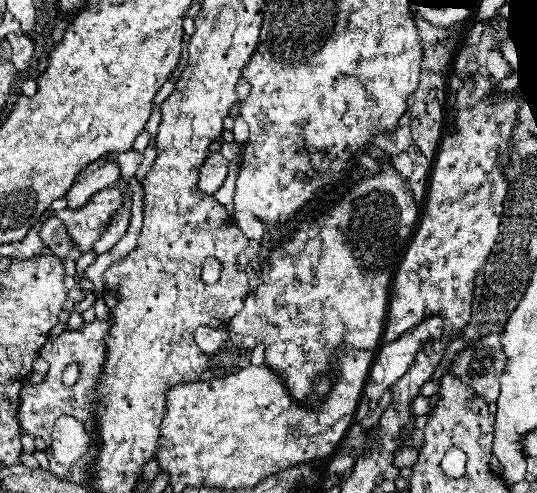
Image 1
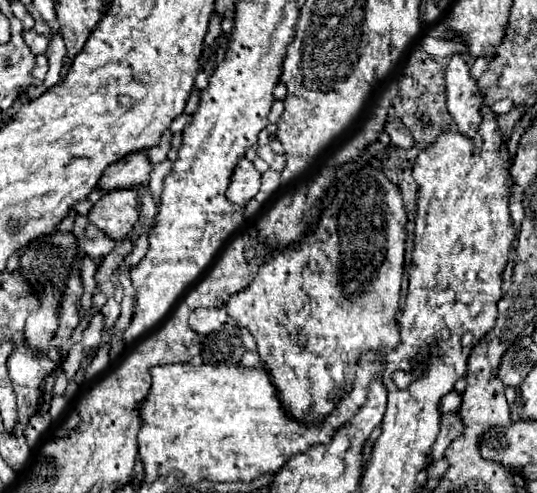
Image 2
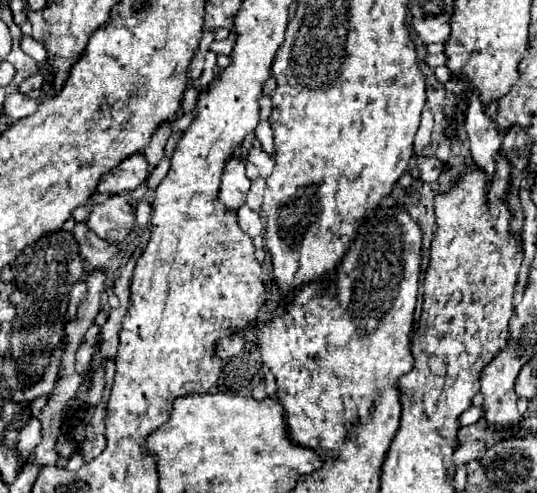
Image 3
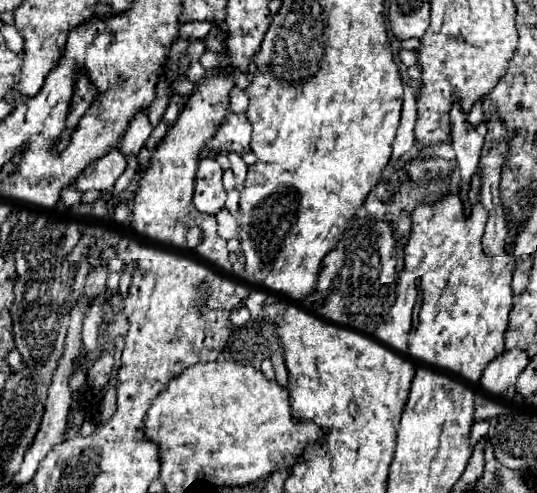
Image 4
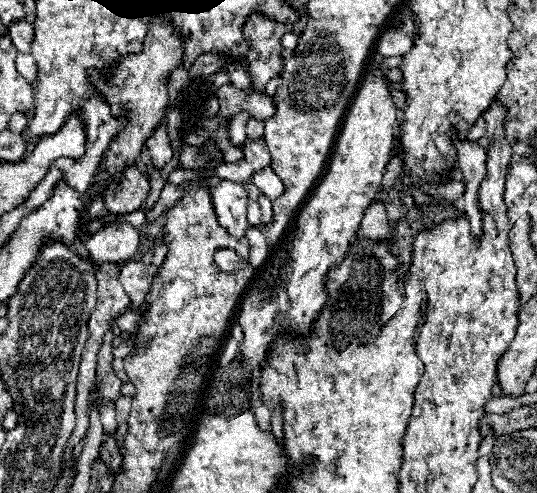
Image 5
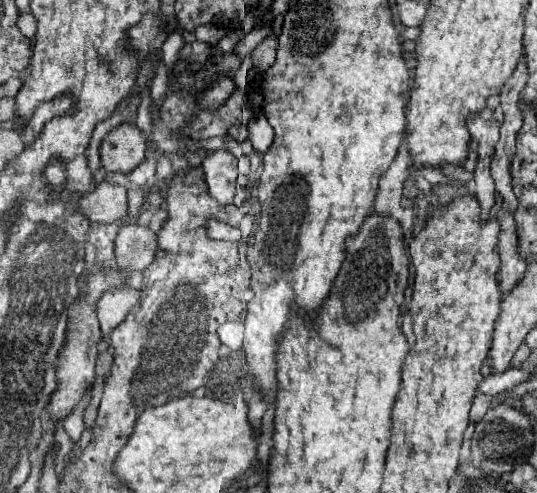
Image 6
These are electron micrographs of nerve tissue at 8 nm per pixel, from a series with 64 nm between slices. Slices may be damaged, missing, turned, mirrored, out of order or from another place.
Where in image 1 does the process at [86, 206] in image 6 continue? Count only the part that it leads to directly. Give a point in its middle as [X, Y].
[84, 225]

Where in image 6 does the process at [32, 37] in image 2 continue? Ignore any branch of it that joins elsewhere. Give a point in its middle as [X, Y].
[27, 20]

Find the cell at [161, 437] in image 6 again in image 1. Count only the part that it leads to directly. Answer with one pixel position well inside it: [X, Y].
[228, 433]

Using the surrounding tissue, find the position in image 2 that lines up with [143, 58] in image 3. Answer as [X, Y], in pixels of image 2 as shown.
[148, 50]

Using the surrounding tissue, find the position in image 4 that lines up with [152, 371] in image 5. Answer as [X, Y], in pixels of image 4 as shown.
[150, 306]

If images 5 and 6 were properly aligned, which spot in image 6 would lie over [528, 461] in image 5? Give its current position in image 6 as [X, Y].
[510, 442]

